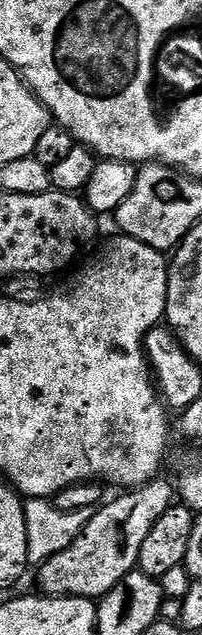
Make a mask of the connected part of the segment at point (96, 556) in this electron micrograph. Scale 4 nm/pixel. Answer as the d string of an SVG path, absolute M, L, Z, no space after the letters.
M164 479L148 481L138 489L124 492L111 502L100 504L87 518L87 526L73 539L65 551L53 555L44 565L38 566L40 594L48 597L90 597L105 596L127 573L136 572L141 555L141 543L153 523L169 511L177 497L177 489Z

